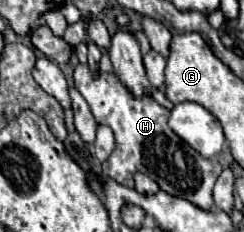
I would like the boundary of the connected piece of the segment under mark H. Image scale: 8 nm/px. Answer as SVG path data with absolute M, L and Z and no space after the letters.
M79 63L73 71L73 81L77 91L85 97L91 113L99 125L107 125L115 133L117 147L111 157L103 163L103 175L117 181L119 185L133 187L133 175L137 171L151 177L165 193L185 199L203 211L211 211L213 205L213 185L221 175L219 161L205 159L187 143L183 143L167 125L169 111L161 107L153 97L131 99L127 89L113 73L95 73L87 63Z

